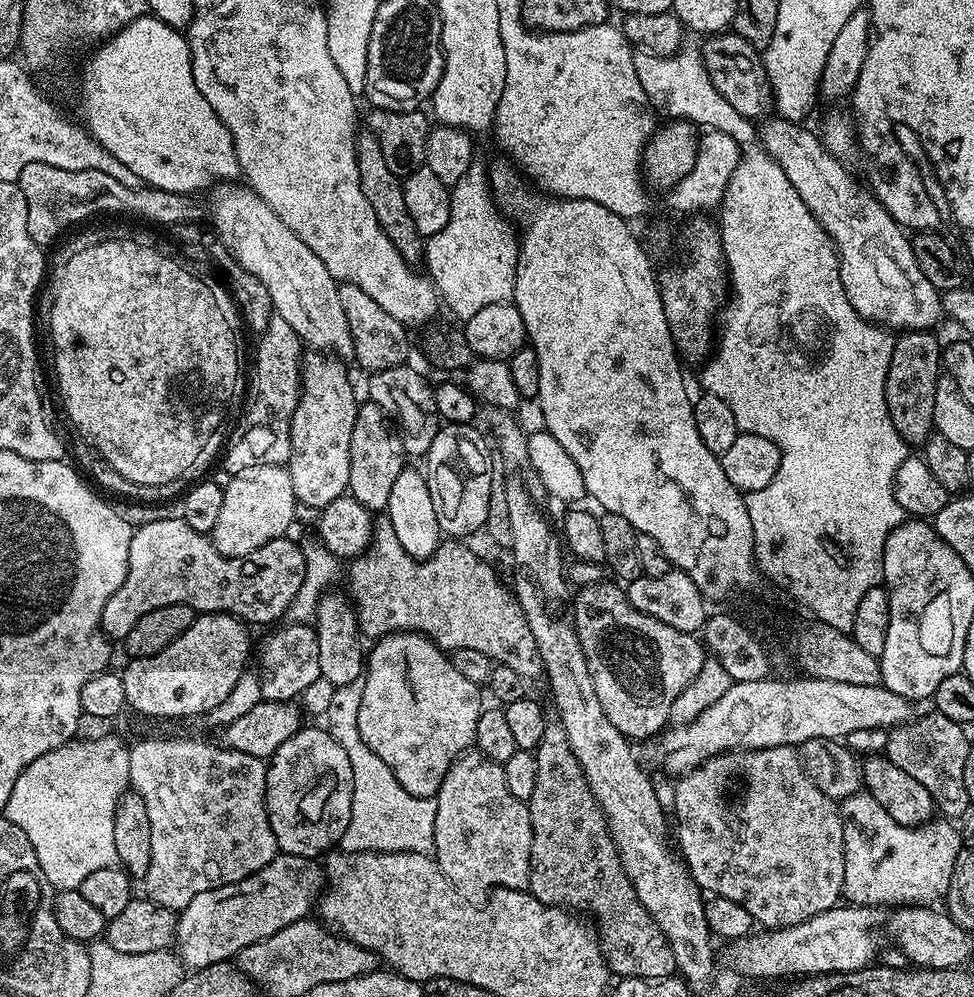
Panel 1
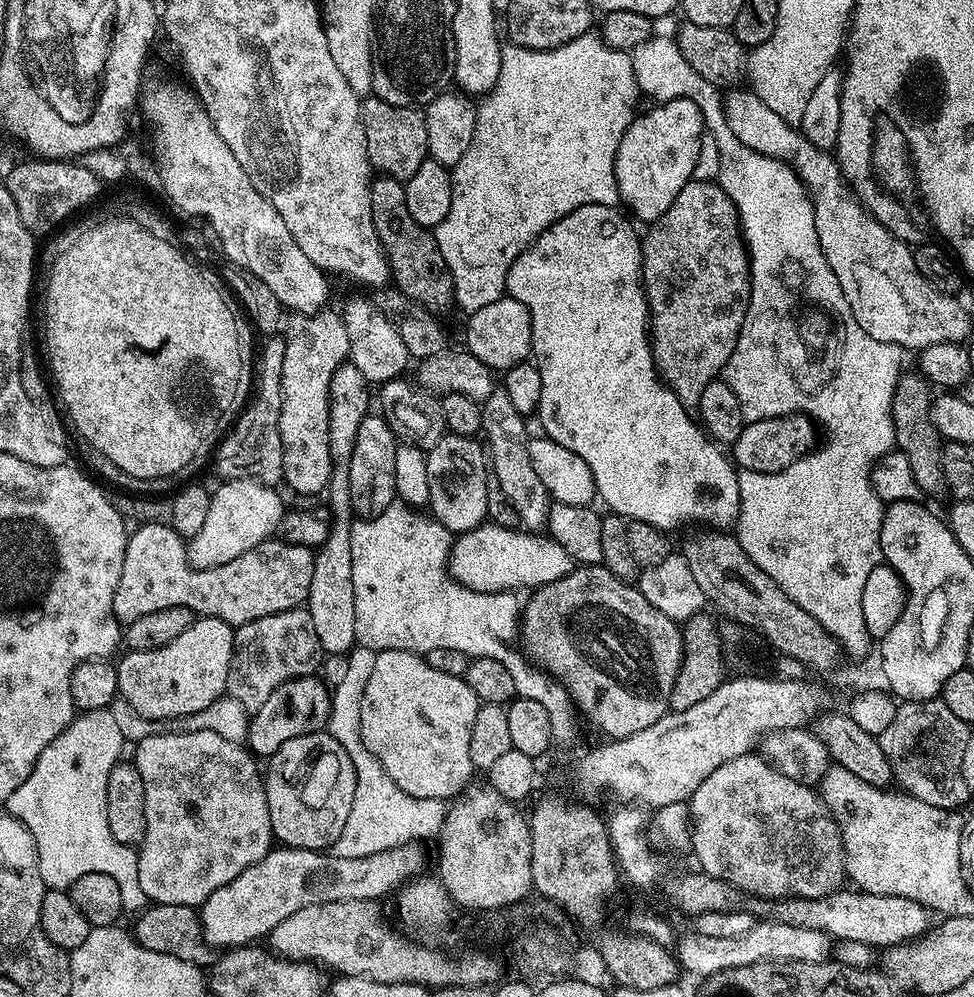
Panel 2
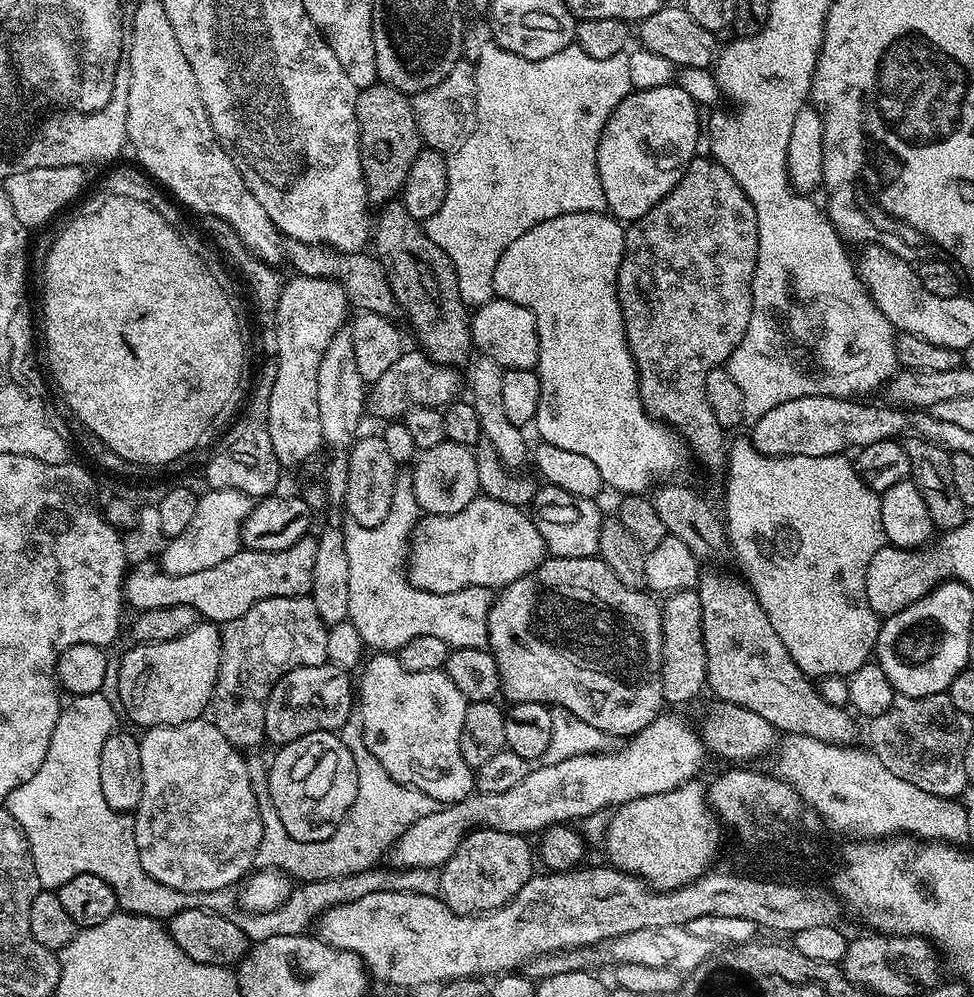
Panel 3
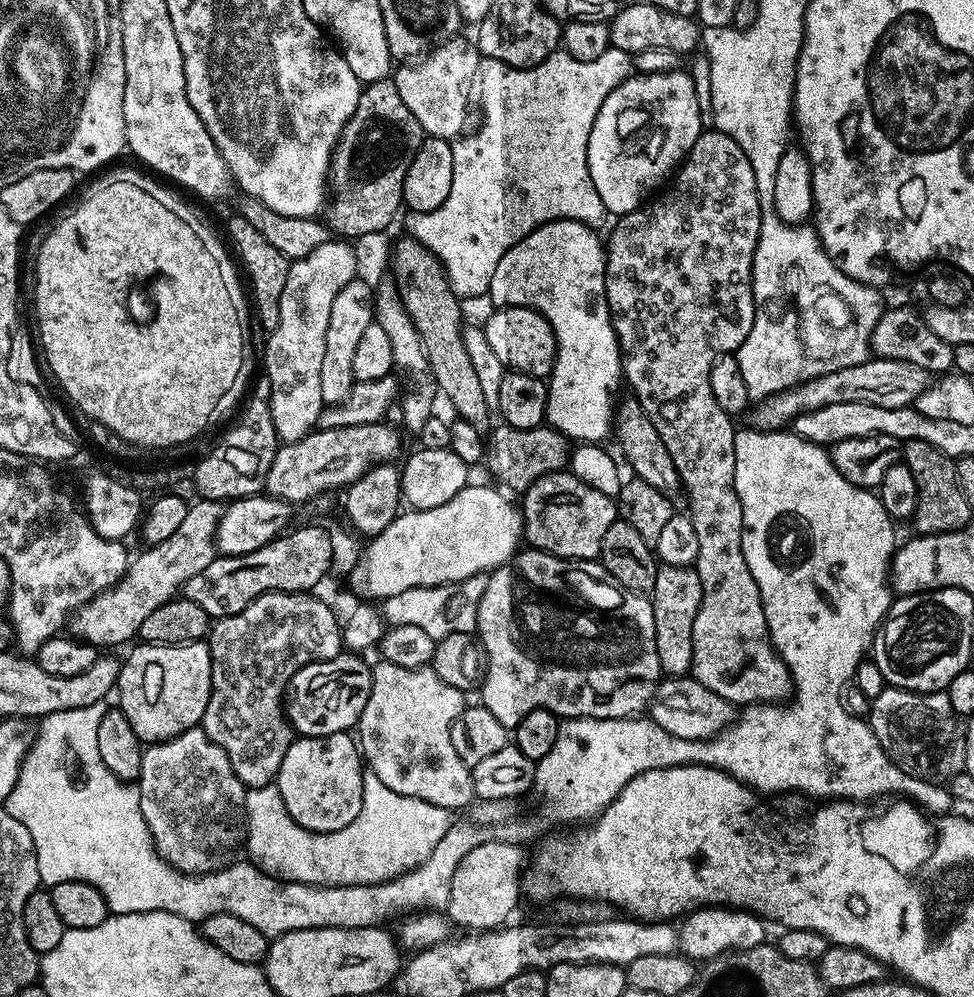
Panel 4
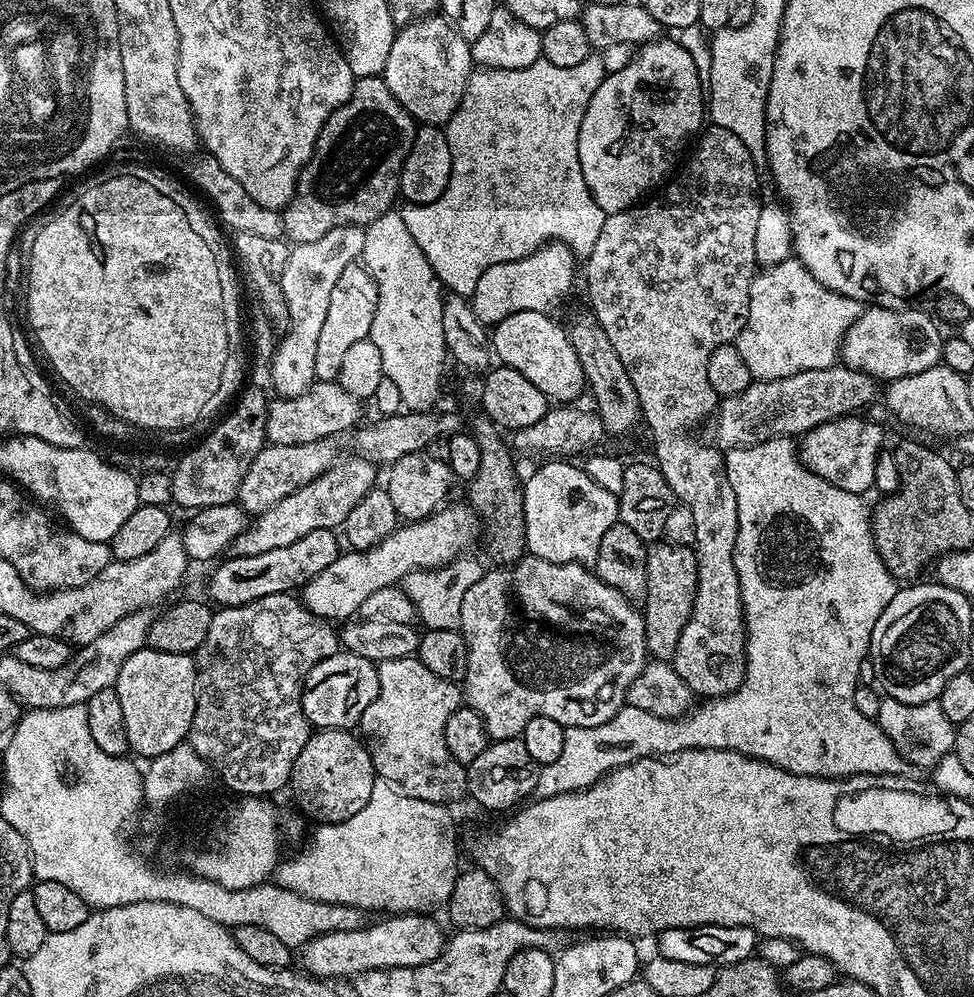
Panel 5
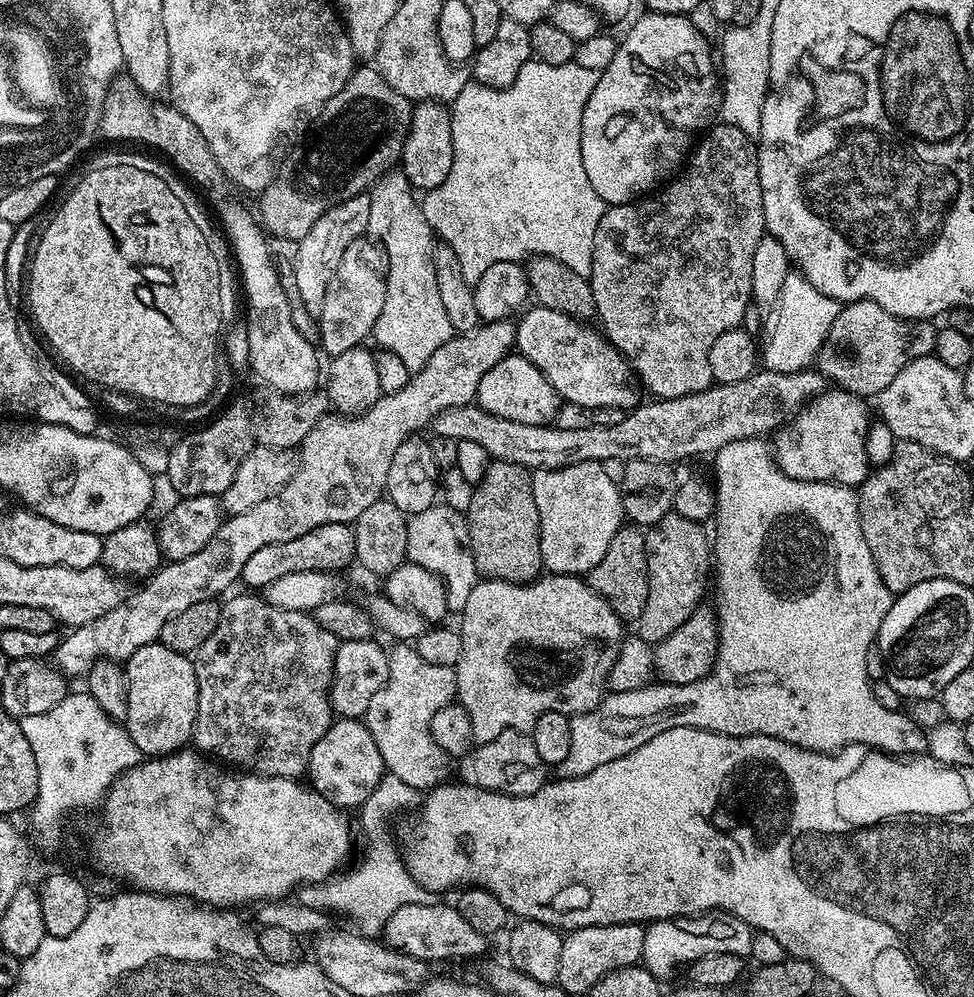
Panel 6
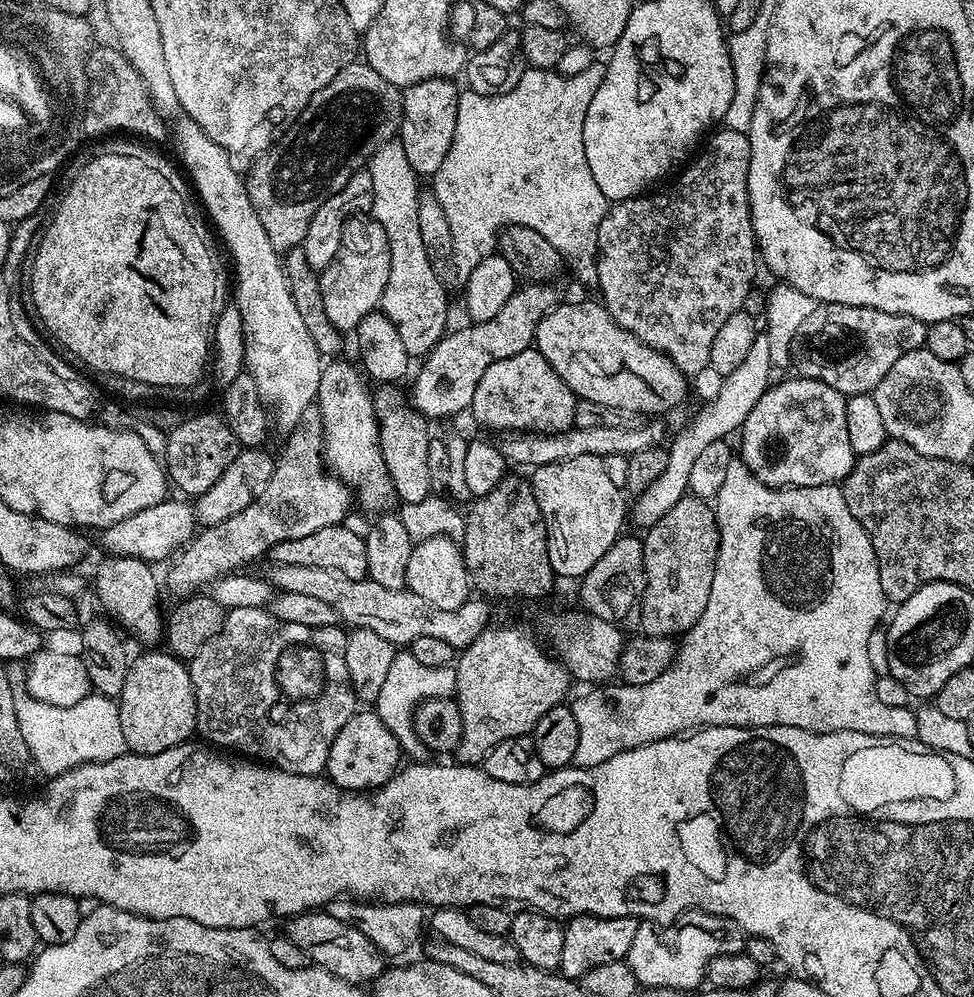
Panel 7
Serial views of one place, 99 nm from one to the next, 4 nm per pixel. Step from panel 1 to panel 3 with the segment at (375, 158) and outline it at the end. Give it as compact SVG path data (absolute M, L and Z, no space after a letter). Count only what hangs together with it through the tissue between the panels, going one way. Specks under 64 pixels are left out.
M403 199L389 200L379 209L380 217L374 220L374 255L379 260L382 270L388 279L390 290L394 294L399 311L408 315L412 328L416 331L416 340L424 355L434 362L459 369L460 364L467 365L474 352L472 343L472 322L469 305L462 302L462 294L458 290L458 274L454 270L454 262L429 238L423 223L415 220L406 210Z

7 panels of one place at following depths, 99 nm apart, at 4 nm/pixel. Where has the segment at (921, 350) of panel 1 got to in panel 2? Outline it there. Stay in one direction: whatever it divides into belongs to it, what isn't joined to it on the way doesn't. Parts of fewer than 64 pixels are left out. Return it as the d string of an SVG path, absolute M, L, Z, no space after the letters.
M905 371L897 382L892 395L892 421L896 431L895 447L910 462L910 470L914 470L914 482L918 482L921 493L925 497L936 496L945 491L942 474L942 458L940 450L942 438L930 418L930 406L934 395L927 380L915 371Z

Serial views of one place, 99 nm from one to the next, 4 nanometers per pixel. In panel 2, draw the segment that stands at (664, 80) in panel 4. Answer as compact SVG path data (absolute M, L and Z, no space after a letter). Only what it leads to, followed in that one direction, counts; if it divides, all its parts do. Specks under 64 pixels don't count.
M678 98L652 107L645 116L644 113L637 115L630 122L626 134L622 134L622 142L618 142L614 162L623 207L637 221L643 222L657 220L663 212L670 210L682 186L693 179L700 157L700 142L706 132L702 111L694 101Z

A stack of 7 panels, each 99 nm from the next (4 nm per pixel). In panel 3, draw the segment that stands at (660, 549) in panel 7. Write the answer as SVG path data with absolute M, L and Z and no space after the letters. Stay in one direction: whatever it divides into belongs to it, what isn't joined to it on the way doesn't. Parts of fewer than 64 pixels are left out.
M687 588L671 593L663 601L662 618L662 694L665 705L688 704L708 683L706 674L706 642L702 636L702 602L699 591Z

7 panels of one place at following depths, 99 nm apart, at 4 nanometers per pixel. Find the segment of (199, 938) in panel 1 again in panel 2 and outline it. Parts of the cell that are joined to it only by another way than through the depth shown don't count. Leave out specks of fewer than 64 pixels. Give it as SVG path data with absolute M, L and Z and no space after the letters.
M409 842L406 844L397 844L392 848L387 848L384 851L379 851L378 854L364 855L362 858L342 858L335 852L325 852L325 851L310 851L305 848L285 848L283 846L278 846L268 852L262 859L255 863L254 866L248 867L238 876L234 878L233 882L227 883L226 886L219 887L218 890L210 894L210 898L204 900L203 904L200 906L200 920L203 926L204 940L208 944L211 944L214 948L229 948L229 947L243 947L249 945L250 943L259 941L258 938L263 939L269 932L272 932L274 926L282 922L283 919L288 918L290 914L294 914L297 910L302 910L305 906L320 905L322 902L330 901L362 901L362 900L380 900L381 897L388 893L393 893L402 883L405 883L411 879L415 879L416 876L421 875L424 871L424 864L426 858L424 852L421 849L421 845L414 842Z

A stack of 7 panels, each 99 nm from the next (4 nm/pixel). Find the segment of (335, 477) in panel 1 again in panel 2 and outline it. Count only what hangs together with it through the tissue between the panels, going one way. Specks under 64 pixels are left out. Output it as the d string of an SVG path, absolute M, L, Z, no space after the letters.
M328 311L289 315L282 332L286 354L282 358L282 410L278 430L282 438L283 483L289 484L300 496L316 496L319 492L321 495L332 476L328 395L334 374L348 360L350 338L346 338L343 315Z

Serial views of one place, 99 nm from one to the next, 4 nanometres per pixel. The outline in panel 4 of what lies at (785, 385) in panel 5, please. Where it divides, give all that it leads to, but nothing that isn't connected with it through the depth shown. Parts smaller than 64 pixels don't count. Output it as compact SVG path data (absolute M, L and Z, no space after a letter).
M870 358L858 366L848 366L846 370L825 372L822 377L759 401L751 409L750 424L758 432L779 432L787 429L803 412L822 410L822 406L834 406L838 402L866 402L870 406L907 408L915 405L916 399L933 383L933 373L922 366L914 366L914 362Z

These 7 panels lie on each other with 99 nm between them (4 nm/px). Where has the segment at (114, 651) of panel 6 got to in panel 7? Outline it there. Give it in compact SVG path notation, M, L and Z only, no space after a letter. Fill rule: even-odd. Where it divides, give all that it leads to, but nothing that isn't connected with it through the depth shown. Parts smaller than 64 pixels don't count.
M548 282L525 283L523 286L517 287L516 293L509 298L506 306L502 306L502 310L498 310L498 314L494 314L494 318L477 324L468 322L465 323L465 328L445 334L434 345L431 352L423 357L421 364L424 365L416 372L416 381L412 384L412 392L410 391L412 407L432 422L442 419L443 416L456 416L459 412L467 413L472 406L474 390L478 390L478 382L482 382L480 372L486 374L486 370L490 366L494 366L494 362L502 362L502 358L510 358L513 354L522 354L522 350L533 347L538 322L542 322L542 318L546 318L546 314L558 303L558 297L556 297L555 290L551 288L552 286ZM317 404L306 406L302 410L302 418L287 433L284 449L280 456L275 457L272 477L266 482L266 490L246 510L234 514L234 518L226 518L226 522L218 522L218 526L210 526L197 531L196 535L188 541L186 547L171 561L172 569L168 572L168 584L179 594L190 594L195 590L203 589L212 584L216 579L232 573L239 573L251 560L256 560L260 555L271 553L278 542L290 542L290 538L306 538L306 534L314 534L314 530L322 530L322 526L334 526L345 523L344 515L348 507L354 504L354 496L347 484L336 479L328 471L324 462L324 427L322 414Z

